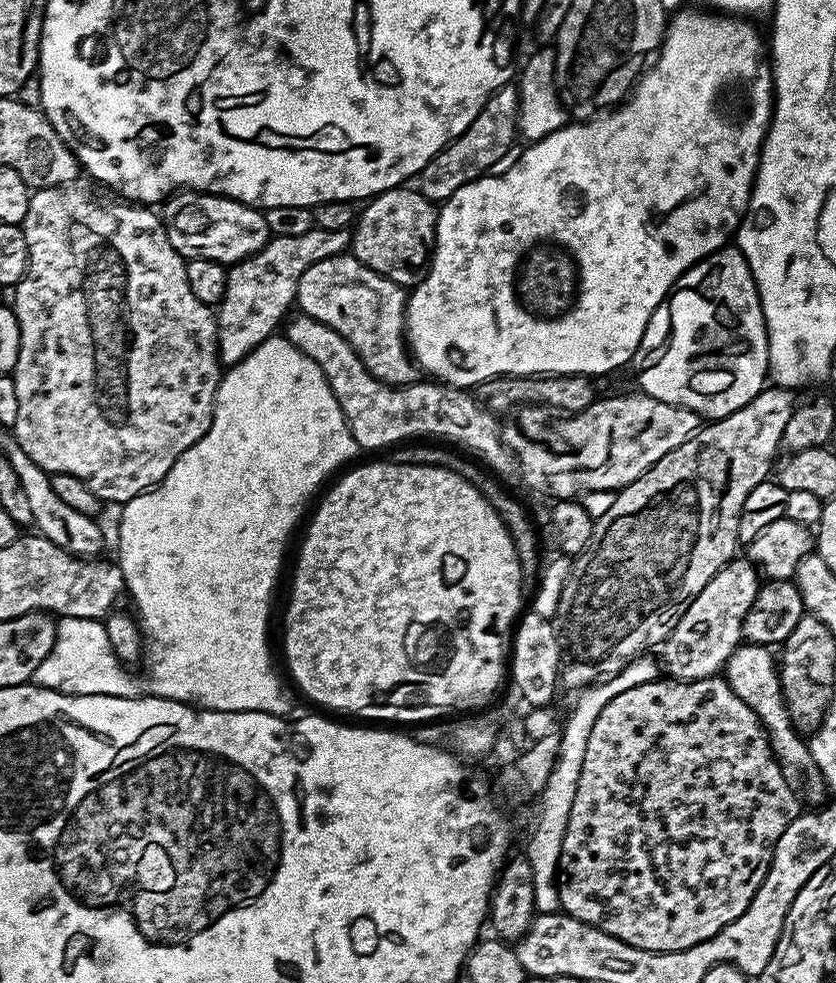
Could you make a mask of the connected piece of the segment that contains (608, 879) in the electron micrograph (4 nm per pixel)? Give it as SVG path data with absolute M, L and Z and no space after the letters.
M719 675L707 676L701 680L657 678L646 682L642 686L634 686L630 690L622 690L622 694L618 694L618 698L610 701L602 709L602 714L598 714L598 722L594 722L594 730L590 730L590 739L586 742L586 759L582 762L582 774L578 777L578 790L574 790L574 802L570 806L570 814L566 822L566 834L562 838L560 870L556 873L560 907L567 915L578 918L578 922L586 922L590 926L594 926L598 930L602 930L630 946L638 946L638 950L650 950L651 952L690 950L690 946L698 946L698 942L706 942L710 938L714 938L714 934L718 934L718 930L730 926L730 922L734 922L734 918L738 918L738 914L742 914L742 910L746 910L746 906L750 906L754 894L758 894L758 886L762 886L762 882L766 878L768 867L774 854L774 846L778 842L778 838L782 838L786 826L790 826L790 822L794 822L797 816L801 815L802 808L800 806L802 807L801 797L798 795L797 789L783 776L780 764L777 762L775 754L772 753L771 743L768 741L765 728L761 724L759 717L756 716L754 710L742 698L738 698L724 678L721 678Z

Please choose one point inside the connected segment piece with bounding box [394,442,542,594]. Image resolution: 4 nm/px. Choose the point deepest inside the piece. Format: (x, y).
(518, 522)

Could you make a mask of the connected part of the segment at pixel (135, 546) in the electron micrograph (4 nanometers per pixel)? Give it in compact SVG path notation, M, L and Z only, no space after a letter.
M283 335L267 336L259 346L250 350L221 375L210 430L206 430L202 439L194 442L194 446L190 446L190 450L186 450L186 454L182 454L178 462L170 466L170 474L166 474L164 481L155 488L138 494L129 504L119 509L120 529L116 532L116 548L120 551L118 563L124 575L127 595L132 595L132 600L136 603L135 615L147 644L148 681L143 689L147 695L164 696L167 700L179 700L181 704L191 704L213 712L265 712L283 717L289 715L292 700L284 693L284 684L272 665L272 652L268 649L268 611L272 608L272 591L276 588L276 579L284 564L284 547L287 546L308 499L325 487L324 479L331 472L339 473L345 466L351 465L351 460L356 455L358 449L354 434L350 434L350 426L342 414L342 406L338 406L338 398L334 398L334 390L330 390L326 374L318 370L318 362L314 362L314 358L306 358L306 354L299 352Z

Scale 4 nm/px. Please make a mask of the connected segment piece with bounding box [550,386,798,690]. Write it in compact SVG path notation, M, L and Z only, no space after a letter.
M764 387L750 403L742 406L742 410L734 410L734 414L730 414L726 418L705 423L700 431L694 433L686 442L682 442L682 446L670 450L670 454L666 454L666 458L658 458L658 462L654 462L654 466L650 466L650 470L646 470L634 482L630 482L625 488L616 492L614 504L610 510L594 520L592 537L586 550L571 561L568 577L564 580L562 594L558 598L558 610L550 620L553 630L556 632L560 651L559 683L564 688L583 690L591 685L599 684L610 676L617 676L636 657L645 655L649 650L663 644L674 630L674 626L678 626L682 614L688 609L688 601L697 596L702 590L702 586L706 586L706 582L710 582L710 578L714 578L714 574L718 574L718 570L725 568L734 559L737 555L736 548L738 549L740 544L738 518L742 514L742 505L745 504L750 490L754 490L754 486L761 484L773 471L774 461L777 459L776 451L781 451L782 448L786 422L790 422L790 414L798 403L796 396L797 393L790 388Z

